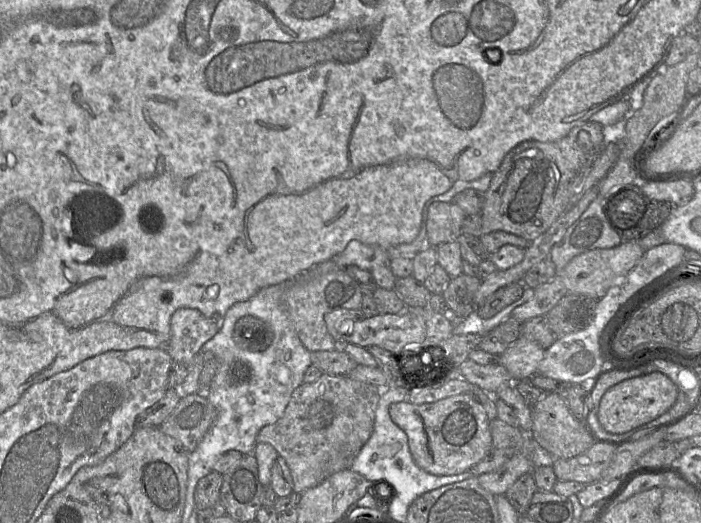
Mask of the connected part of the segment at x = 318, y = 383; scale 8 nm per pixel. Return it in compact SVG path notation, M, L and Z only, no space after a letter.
M322 375L313 383L301 384L294 390L283 416L273 424L266 425L256 436L257 443L271 444L290 470L293 492L302 494L320 484L330 475L350 468L353 457L368 441L374 429L375 412L382 395L382 388L353 380L348 375Z

